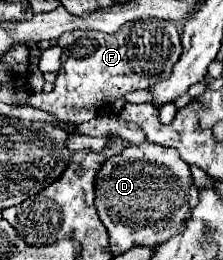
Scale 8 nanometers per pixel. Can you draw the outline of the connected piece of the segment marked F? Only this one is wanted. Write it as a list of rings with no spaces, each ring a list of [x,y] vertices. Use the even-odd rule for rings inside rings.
[[[141,18],[137,22],[127,22],[115,34],[75,30],[61,34],[57,44],[63,48],[63,58],[55,88],[49,94],[41,92],[29,96],[29,104],[45,110],[61,122],[73,124],[95,118],[101,106],[112,104],[127,92],[137,90],[137,78],[141,90],[149,88],[153,82],[161,82],[161,78],[169,78],[169,70],[173,70],[177,58],[181,58],[179,30],[175,22],[161,18]]]

